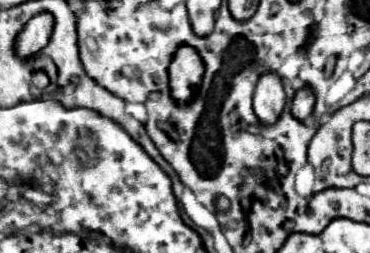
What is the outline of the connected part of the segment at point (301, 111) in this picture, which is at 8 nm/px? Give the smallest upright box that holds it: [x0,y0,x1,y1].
[293,88,315,120]

